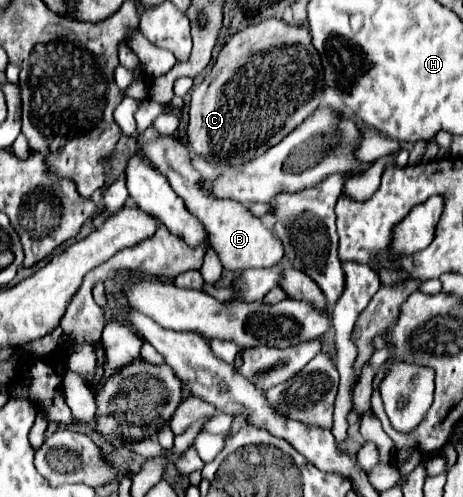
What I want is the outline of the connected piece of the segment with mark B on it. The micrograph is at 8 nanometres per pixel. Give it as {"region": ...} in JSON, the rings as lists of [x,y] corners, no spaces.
{"region":[[[124,96],[124,100],[120,102],[120,106],[114,112],[116,124],[120,126],[124,136],[134,138],[140,144],[142,154],[170,182],[172,190],[184,200],[188,212],[200,220],[200,224],[204,226],[204,230],[208,234],[208,244],[218,254],[222,266],[230,272],[244,272],[248,268],[270,268],[272,264],[278,264],[284,256],[284,248],[282,248],[280,240],[276,236],[272,236],[272,232],[260,222],[260,218],[250,214],[250,210],[246,210],[240,202],[228,200],[228,198],[216,198],[216,196],[204,192],[204,188],[200,186],[202,176],[192,166],[188,150],[180,142],[180,138],[164,136],[164,134],[156,132],[154,126],[146,128],[144,132],[138,132],[138,126],[134,120],[138,106],[140,106],[140,100]]]}

